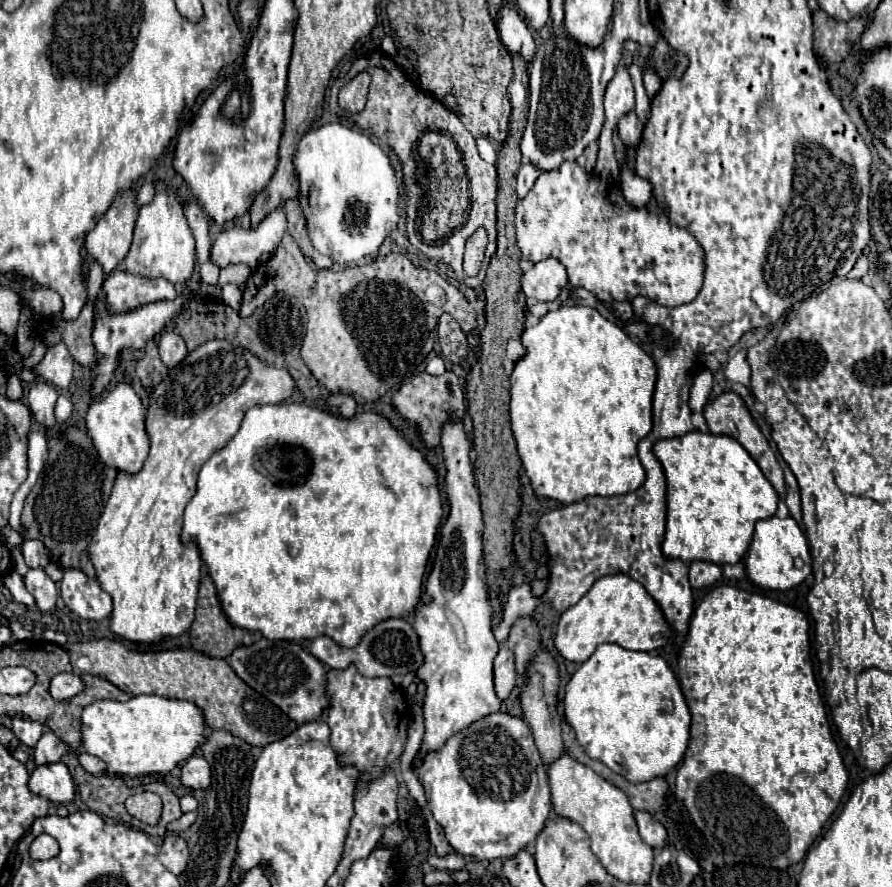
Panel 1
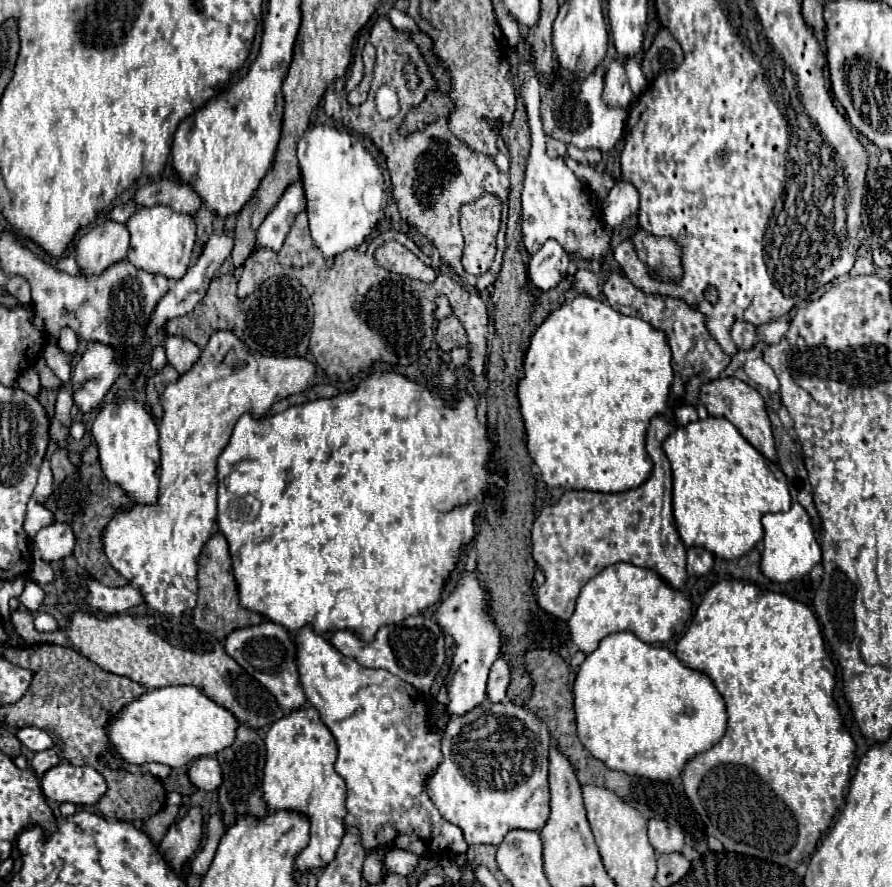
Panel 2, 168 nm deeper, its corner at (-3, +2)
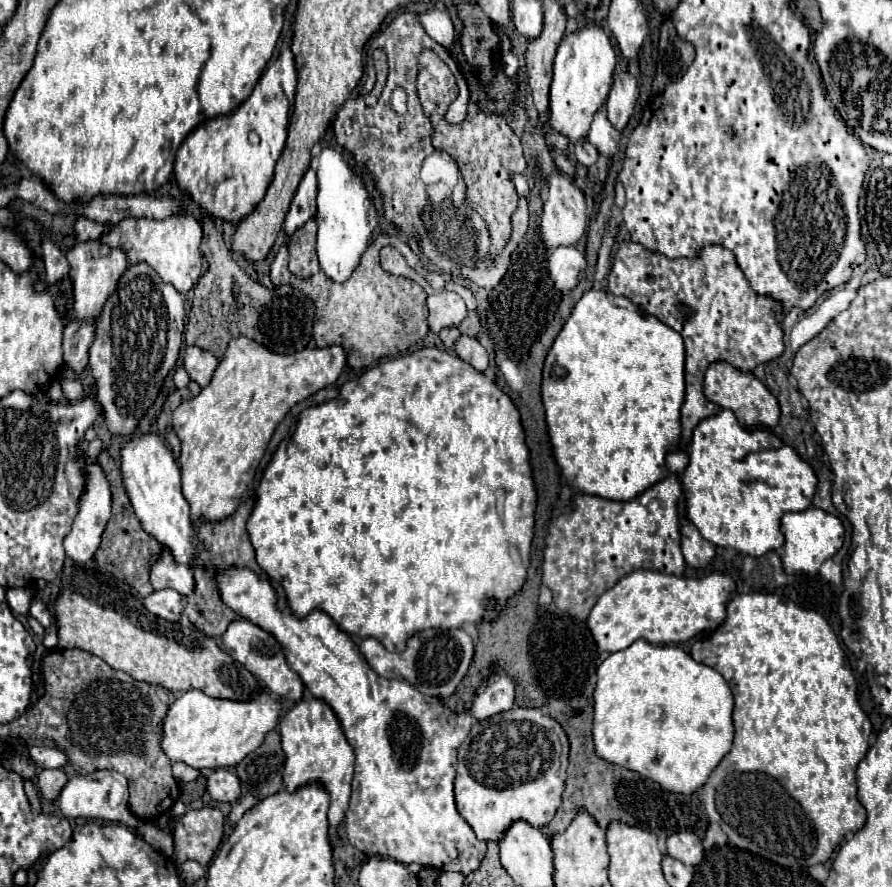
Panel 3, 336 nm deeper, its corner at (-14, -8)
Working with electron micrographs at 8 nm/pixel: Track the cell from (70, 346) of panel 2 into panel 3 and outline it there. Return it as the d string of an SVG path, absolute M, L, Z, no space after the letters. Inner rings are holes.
M89 240L89 242L75 244L69 250L67 262L69 262L69 274L73 278L73 288L75 288L73 292L75 304L73 304L73 314L69 318L69 324L65 326L63 332L63 360L67 368L81 374L89 362L89 348L95 340L97 318L103 310L105 300L115 292L121 274L127 270L127 256L119 248L109 248L97 240Z

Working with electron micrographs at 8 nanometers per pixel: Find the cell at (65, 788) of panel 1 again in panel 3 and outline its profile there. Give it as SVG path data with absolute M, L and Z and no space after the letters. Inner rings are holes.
M99 770L89 776L71 778L59 794L59 808L65 818L97 818L109 822L121 822L129 828L137 828L141 820L129 810L127 804L127 780L115 770Z

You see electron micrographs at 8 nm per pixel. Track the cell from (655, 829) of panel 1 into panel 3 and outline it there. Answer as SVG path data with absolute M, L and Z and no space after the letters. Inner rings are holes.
M677 832L667 838L667 854L687 866L697 866L703 860L703 846L693 832Z

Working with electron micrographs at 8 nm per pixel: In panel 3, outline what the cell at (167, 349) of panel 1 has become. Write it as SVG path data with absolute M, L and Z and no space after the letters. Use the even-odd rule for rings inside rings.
M187 346L187 350L185 350L185 370L189 372L191 380L195 380L201 388L209 386L217 364L219 364L219 360L211 352L205 352L197 346Z

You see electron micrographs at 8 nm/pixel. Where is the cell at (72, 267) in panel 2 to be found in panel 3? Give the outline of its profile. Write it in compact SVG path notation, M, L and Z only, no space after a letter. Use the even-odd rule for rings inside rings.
M43 240L41 242L43 248L43 260L45 260L45 268L47 268L47 282L57 282L65 276L69 276L69 266L65 260L65 254L53 244L53 240Z

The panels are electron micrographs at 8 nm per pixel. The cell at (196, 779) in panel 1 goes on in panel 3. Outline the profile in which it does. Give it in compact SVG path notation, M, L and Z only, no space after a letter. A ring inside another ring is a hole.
M229 768L213 770L211 776L207 778L207 792L217 802L237 802L237 798L241 796L237 774Z

